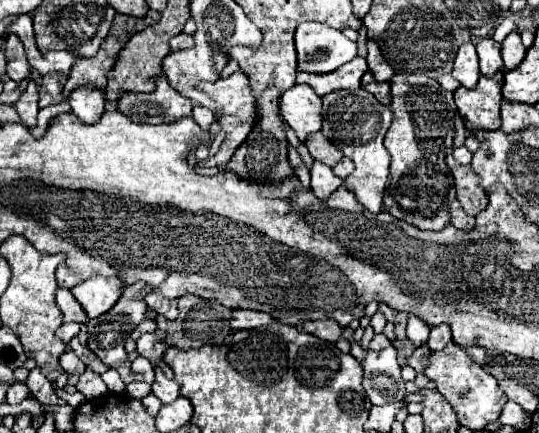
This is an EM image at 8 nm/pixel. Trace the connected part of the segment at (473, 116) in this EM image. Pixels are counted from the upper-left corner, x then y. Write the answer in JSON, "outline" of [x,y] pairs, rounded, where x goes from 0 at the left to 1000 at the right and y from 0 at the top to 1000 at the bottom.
{"outline":[[[922,164],[915,178],[892,173],[881,206],[848,206],[844,242],[863,279],[870,303],[881,298],[926,298],[926,242],[929,242],[929,201],[933,201],[933,164]]]}

